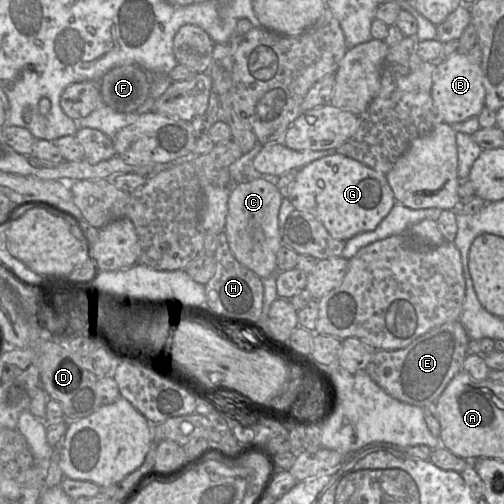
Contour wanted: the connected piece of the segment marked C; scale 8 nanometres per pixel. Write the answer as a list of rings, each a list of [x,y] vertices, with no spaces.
[[[265,179],[245,180],[230,189],[224,234],[234,257],[260,278],[275,275],[277,253],[282,246],[278,214],[282,195],[275,184]]]

